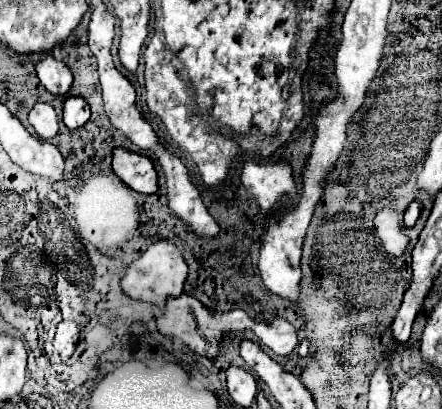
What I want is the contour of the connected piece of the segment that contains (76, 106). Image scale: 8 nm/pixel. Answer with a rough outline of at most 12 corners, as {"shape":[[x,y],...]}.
{"shape":[[69,96],[63,108],[67,128],[81,128],[89,120],[89,106]]}

